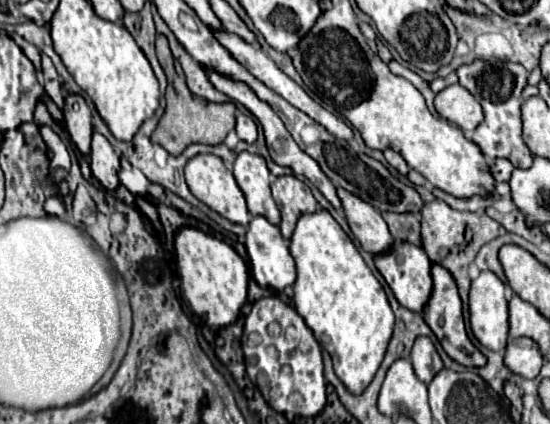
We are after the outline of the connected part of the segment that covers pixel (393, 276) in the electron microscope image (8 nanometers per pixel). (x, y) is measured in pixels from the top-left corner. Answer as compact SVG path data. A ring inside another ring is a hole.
M396 243L394 249L390 249L388 253L376 255L374 261L376 261L376 269L386 279L392 293L396 295L398 303L402 307L422 315L422 311L426 307L426 299L430 299L430 291L434 287L434 281L432 281L432 275L430 275L432 263L430 263L428 255L424 253L424 249L416 247L416 245L410 245L410 243Z

